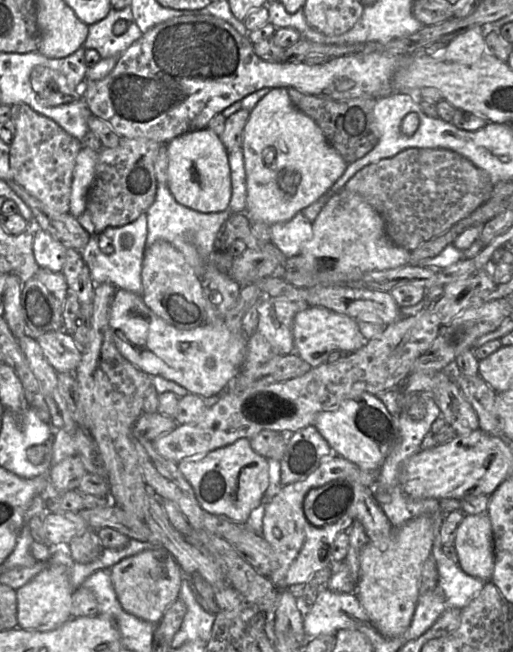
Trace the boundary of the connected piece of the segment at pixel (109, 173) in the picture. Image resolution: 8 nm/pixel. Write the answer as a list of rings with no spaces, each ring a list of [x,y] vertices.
[[[121,138],[117,147],[99,150],[86,206],[96,233],[133,222],[153,204],[157,192],[155,161],[162,145],[146,138]]]

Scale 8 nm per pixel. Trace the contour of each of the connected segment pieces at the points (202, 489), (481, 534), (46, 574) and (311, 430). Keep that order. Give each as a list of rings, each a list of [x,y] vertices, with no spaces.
[[[240,438],[199,457],[185,458],[177,467],[191,484],[200,507],[211,514],[246,524],[251,511],[264,502],[269,486],[268,459],[252,448],[248,438]]]
[[[486,513],[465,515],[456,531],[453,546],[458,555],[458,565],[468,575],[490,582],[495,557],[493,532]]]
[[[48,565],[16,591],[18,627],[31,631],[56,629],[72,618],[72,587],[65,565]]]
[[[313,424],[289,434],[285,452],[279,461],[281,485],[304,480],[332,454],[331,446]]]

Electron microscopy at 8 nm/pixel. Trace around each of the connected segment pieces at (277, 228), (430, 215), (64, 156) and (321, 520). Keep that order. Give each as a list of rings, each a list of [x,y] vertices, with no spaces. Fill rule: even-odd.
[[[303,211],[287,222],[270,225],[271,243],[287,258],[299,255],[302,247],[312,235],[312,223]]]
[[[410,148],[364,167],[343,188],[364,198],[382,216],[389,239],[412,252],[488,201],[494,186],[485,171],[452,150]]]
[[[25,103],[10,106],[10,119],[15,125],[15,137],[9,146],[12,180],[50,209],[68,212],[73,170],[82,148],[81,141]]]
[[[341,478],[310,490],[303,501],[303,511],[307,520],[314,526],[325,526],[338,521],[342,517],[358,520],[364,527],[371,542],[387,540],[393,531],[382,507],[375,498],[372,486],[365,486],[360,482]]]

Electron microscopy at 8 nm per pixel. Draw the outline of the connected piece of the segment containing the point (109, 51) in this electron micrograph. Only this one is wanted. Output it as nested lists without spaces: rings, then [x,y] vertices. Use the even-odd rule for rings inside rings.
[[[130,6],[120,10],[112,8],[104,19],[89,26],[88,36],[83,46],[86,49],[96,50],[102,59],[121,57],[142,35],[143,33],[133,22]],[[119,19],[126,20],[129,26],[124,34],[116,36],[113,33],[113,25]]]

